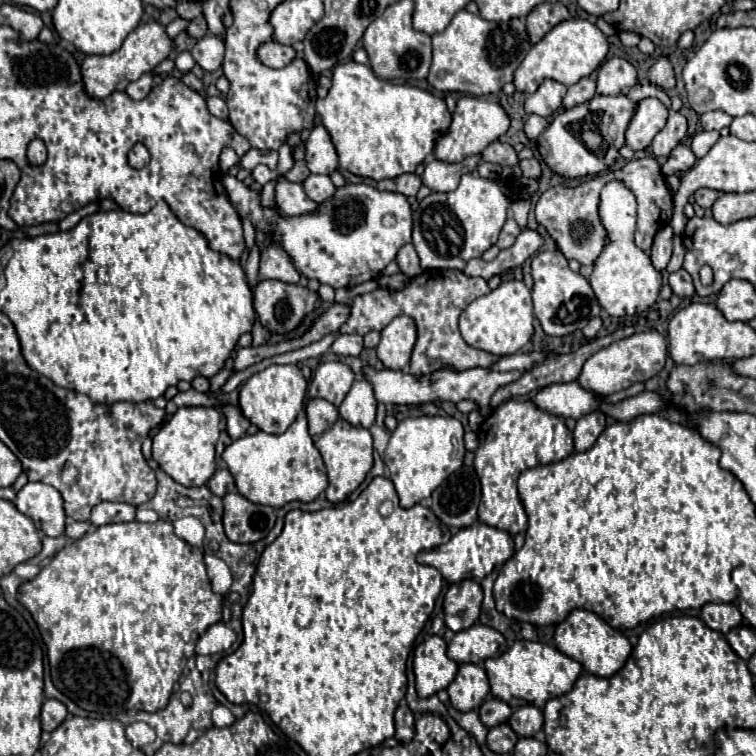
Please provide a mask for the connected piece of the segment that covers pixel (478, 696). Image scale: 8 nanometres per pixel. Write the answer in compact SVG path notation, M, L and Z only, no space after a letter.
M462 663L446 691L450 695L450 703L454 709L458 711L478 709L480 703L490 693L486 671L474 663Z

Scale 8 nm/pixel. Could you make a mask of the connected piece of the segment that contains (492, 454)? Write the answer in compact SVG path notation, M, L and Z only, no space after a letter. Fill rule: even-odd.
M506 401L496 407L480 425L474 469L482 483L482 503L478 519L486 525L508 531L510 535L526 531L526 511L520 503L516 479L522 471L562 461L574 451L574 439L564 419L540 411L532 401Z

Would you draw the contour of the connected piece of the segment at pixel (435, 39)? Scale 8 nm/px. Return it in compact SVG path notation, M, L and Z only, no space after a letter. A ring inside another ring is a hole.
M462 9L442 33L432 35L432 47L434 59L428 83L438 91L458 91L478 97L498 93L504 83L510 83L514 69L522 63L532 45L522 19L494 23Z

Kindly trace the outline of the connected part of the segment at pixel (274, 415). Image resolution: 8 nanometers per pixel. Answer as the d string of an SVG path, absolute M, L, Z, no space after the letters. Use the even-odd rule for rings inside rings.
M270 365L262 371L258 371L256 375L252 375L242 387L240 387L240 393L238 393L238 405L240 405L240 411L242 415L252 423L256 425L258 429L266 431L266 433L284 433L290 423L296 419L296 415L300 413L302 409L302 399L306 397L306 379L302 377L302 371L296 367L296 365Z

